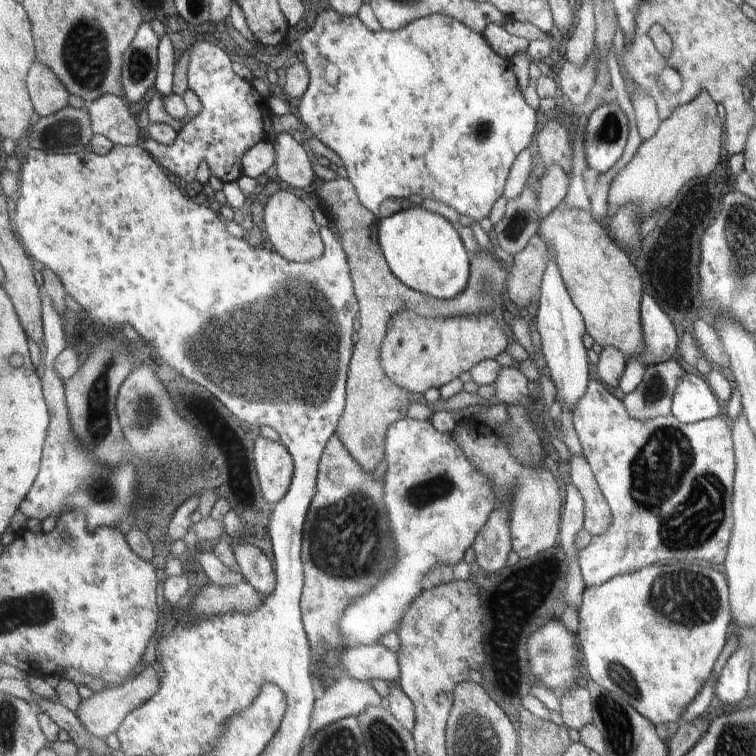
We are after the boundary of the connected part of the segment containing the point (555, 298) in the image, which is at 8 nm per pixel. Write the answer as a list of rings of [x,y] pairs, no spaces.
[[[548,249],[548,251],[550,261],[543,276],[541,298],[539,299],[535,319],[542,342],[541,351],[546,359],[549,376],[552,382],[554,382],[559,396],[564,399],[566,405],[572,410],[578,399],[582,398],[587,384],[590,382],[590,378],[588,378],[590,364],[586,355],[587,349],[582,343],[585,333],[585,322],[566,290],[555,261],[555,256],[551,249]]]

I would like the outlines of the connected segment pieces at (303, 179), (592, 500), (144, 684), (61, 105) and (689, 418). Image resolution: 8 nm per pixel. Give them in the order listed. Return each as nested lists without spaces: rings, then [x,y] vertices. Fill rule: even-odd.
[[[286,127],[280,129],[280,140],[275,144],[278,155],[278,176],[287,188],[308,188],[318,178],[313,169],[314,159]]]
[[[572,455],[568,467],[567,482],[573,484],[575,495],[582,498],[584,503],[583,528],[586,528],[592,536],[604,535],[612,524],[612,513],[588,461],[583,456]]]
[[[151,665],[142,668],[134,678],[128,680],[123,686],[110,686],[98,692],[90,700],[83,699],[77,715],[93,735],[106,739],[110,734],[117,734],[126,718],[139,706],[152,700],[161,691],[161,688],[161,672],[155,665]]]
[[[39,60],[32,67],[28,77],[29,89],[36,110],[41,117],[47,117],[71,105],[71,90],[60,80],[52,67]]]
[[[690,368],[684,372],[673,392],[671,414],[684,424],[717,417],[720,406],[710,385]]]

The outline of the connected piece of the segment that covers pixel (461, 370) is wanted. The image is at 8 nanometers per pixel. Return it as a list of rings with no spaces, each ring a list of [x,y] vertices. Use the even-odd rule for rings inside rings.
[[[404,311],[391,322],[387,342],[383,346],[383,364],[387,373],[402,388],[410,392],[424,394],[430,388],[441,389],[459,379],[462,374],[472,372],[478,364],[488,359],[497,359],[509,350],[510,340],[506,336],[504,323],[500,316],[452,317],[447,319],[429,319],[414,311]]]

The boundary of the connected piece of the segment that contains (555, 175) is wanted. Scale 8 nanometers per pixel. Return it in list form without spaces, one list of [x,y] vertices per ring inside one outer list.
[[[558,165],[548,167],[542,179],[536,182],[538,206],[541,210],[541,217],[546,216],[550,211],[553,211],[567,197],[570,179],[567,174]]]

